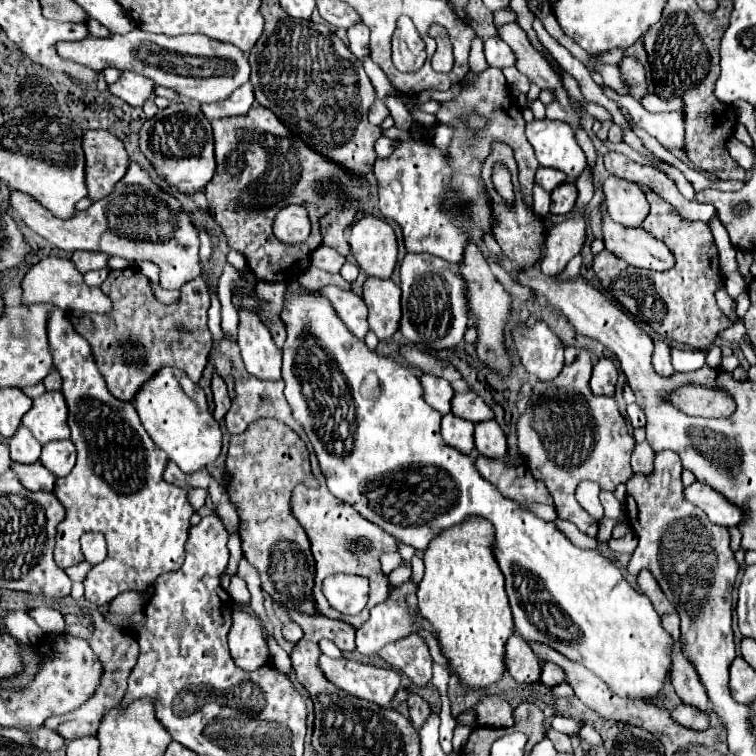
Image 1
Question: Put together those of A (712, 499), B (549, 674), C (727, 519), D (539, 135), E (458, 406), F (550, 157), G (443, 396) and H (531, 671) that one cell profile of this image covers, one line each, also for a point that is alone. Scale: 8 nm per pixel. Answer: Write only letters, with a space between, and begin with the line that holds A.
A C
B
D F
E
G
H

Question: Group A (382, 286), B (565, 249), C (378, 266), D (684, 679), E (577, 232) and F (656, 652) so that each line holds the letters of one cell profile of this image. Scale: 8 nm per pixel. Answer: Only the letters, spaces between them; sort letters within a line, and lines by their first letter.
A
B E
C
D
F

